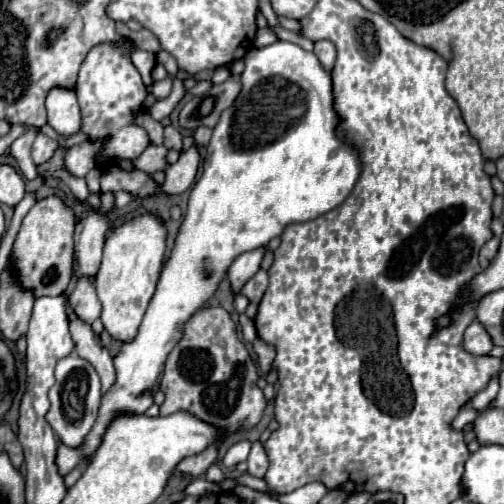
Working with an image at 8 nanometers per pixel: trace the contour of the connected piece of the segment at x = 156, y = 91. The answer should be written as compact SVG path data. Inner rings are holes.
M166 78L162 82L154 82L152 86L152 94L156 96L156 100L162 100L170 94L170 88L172 88L172 78Z

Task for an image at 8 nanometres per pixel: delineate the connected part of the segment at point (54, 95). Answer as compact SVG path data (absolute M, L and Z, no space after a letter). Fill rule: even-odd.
M54 86L46 96L48 124L64 136L76 134L80 128L80 108L76 100L76 92L72 88Z

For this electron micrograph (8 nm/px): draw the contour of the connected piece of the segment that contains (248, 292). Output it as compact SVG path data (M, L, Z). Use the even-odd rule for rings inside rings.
M258 270L258 272L256 272L256 276L254 276L254 278L250 278L250 280L242 286L240 294L242 294L242 296L246 296L250 302L258 304L266 288L268 288L268 274L266 274L264 270Z

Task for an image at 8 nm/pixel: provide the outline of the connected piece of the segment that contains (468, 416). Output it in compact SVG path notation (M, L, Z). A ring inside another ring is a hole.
M466 404L466 406L460 410L460 414L454 418L452 426L458 428L458 430L462 430L466 424L472 424L472 422L482 414L482 412L484 412L484 410L474 410L472 404Z

